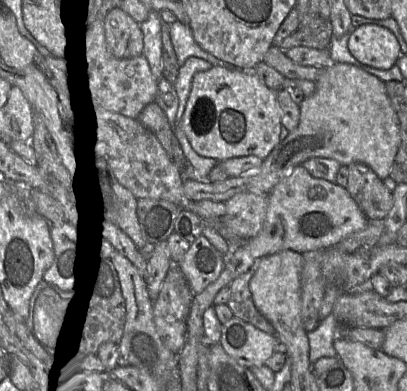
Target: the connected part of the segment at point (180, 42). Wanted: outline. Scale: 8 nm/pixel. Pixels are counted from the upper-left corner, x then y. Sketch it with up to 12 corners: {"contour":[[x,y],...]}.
{"contour":[[180,21],[169,35],[179,66],[199,57],[213,66],[232,67],[203,50],[191,28]]}

